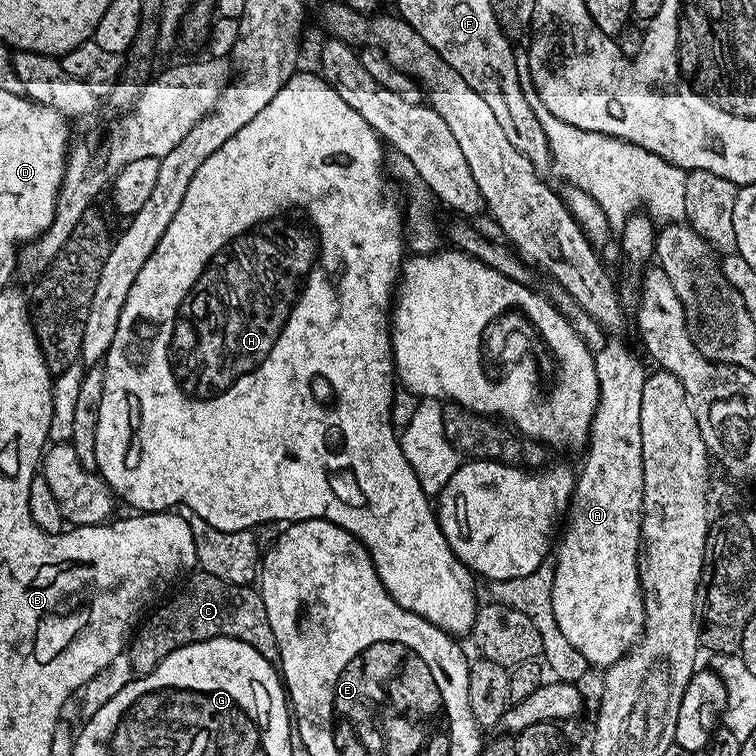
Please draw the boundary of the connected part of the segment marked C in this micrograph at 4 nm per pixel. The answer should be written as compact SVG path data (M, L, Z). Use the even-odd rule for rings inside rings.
M203 570L193 571L188 578L188 585L161 612L154 613L137 630L136 637L135 632L131 637L126 654L136 676L150 674L150 670L154 670L156 664L162 662L162 658L166 658L166 654L170 654L176 648L219 636L246 642L254 646L254 650L258 650L262 658L279 661L278 642L274 638L274 630L270 630L266 606L255 587L226 582Z

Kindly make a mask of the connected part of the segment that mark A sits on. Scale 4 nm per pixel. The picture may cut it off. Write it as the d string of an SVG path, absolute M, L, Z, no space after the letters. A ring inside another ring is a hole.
M609 342L595 358L600 382L600 404L592 419L586 445L588 457L584 460L584 469L579 469L576 478L576 490L570 501L570 515L563 529L564 537L562 532L554 552L556 573L552 583L552 617L556 619L558 630L564 635L566 642L570 642L572 649L582 654L589 665L596 667L597 664L600 670L606 670L611 664L619 662L644 633L644 591L640 588L640 531L644 505L642 386L646 371L644 372L645 361L640 361L624 344Z

